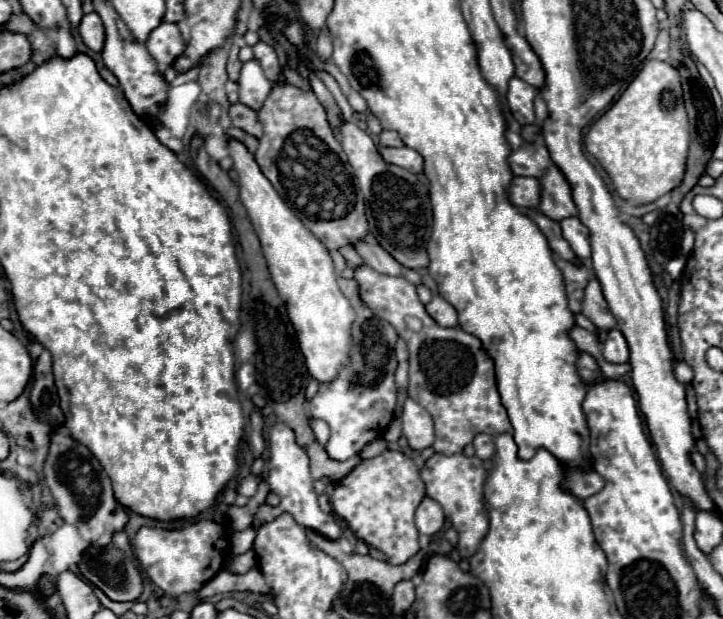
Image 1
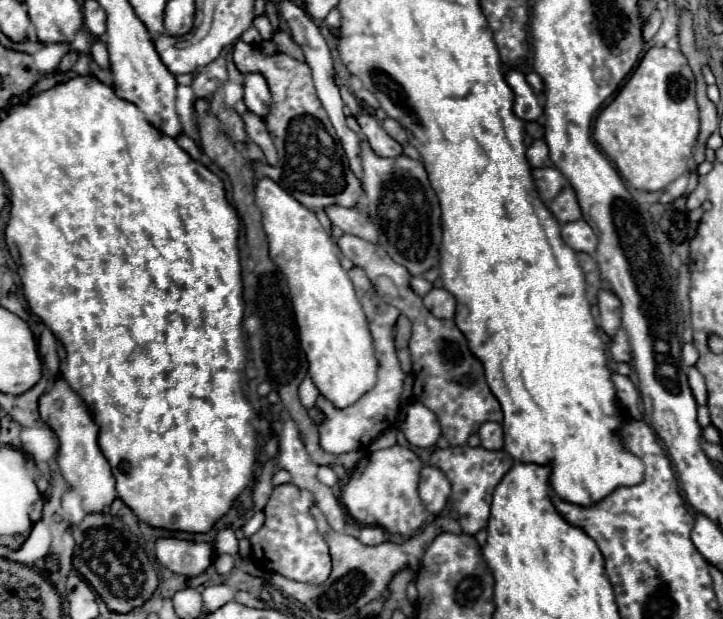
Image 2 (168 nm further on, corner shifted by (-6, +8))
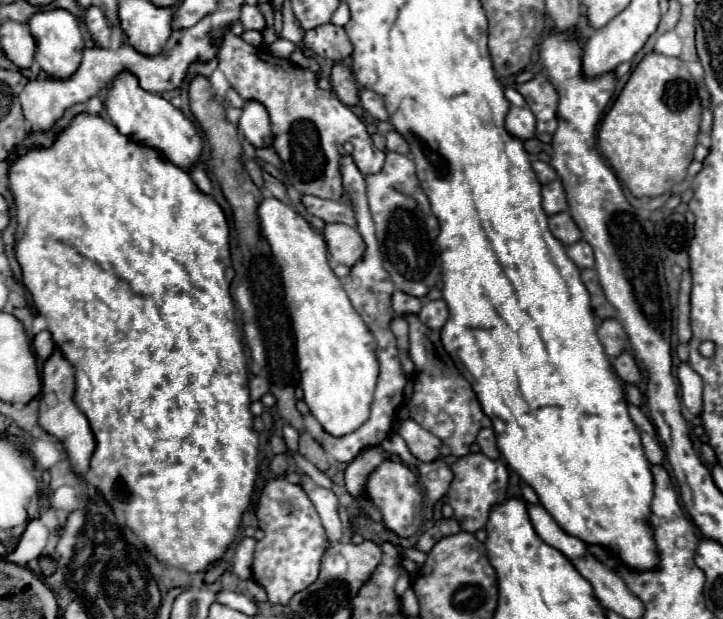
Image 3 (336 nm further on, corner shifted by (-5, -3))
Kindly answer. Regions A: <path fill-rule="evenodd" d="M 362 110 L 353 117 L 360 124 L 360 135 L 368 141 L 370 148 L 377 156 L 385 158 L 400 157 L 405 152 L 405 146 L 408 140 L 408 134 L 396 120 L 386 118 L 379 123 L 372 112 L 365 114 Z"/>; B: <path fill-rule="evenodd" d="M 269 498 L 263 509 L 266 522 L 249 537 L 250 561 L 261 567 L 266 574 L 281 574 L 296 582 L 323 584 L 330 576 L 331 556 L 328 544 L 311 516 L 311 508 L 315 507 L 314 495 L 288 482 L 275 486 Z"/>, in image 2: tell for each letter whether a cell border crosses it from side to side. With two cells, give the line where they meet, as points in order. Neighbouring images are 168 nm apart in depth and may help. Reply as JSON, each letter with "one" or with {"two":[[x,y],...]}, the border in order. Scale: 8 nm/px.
{"A":{"two":[[381,123],[383,129],[404,146]]},"B":"one"}

